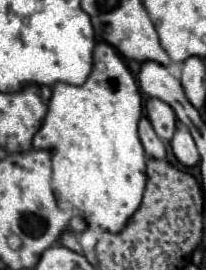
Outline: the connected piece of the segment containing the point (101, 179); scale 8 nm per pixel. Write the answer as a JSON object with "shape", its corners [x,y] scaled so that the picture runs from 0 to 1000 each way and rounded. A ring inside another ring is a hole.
{"shape":[[[476,156],[456,178],[456,252],[398,319],[282,304],[252,319],[233,422],[165,504],[175,556],[243,556],[252,681],[282,756],[330,756],[369,800],[398,800],[466,867],[583,859],[689,756],[709,689],[709,563],[670,511],[670,444],[689,437],[689,356],[631,259],[583,200],[524,163]]]}

